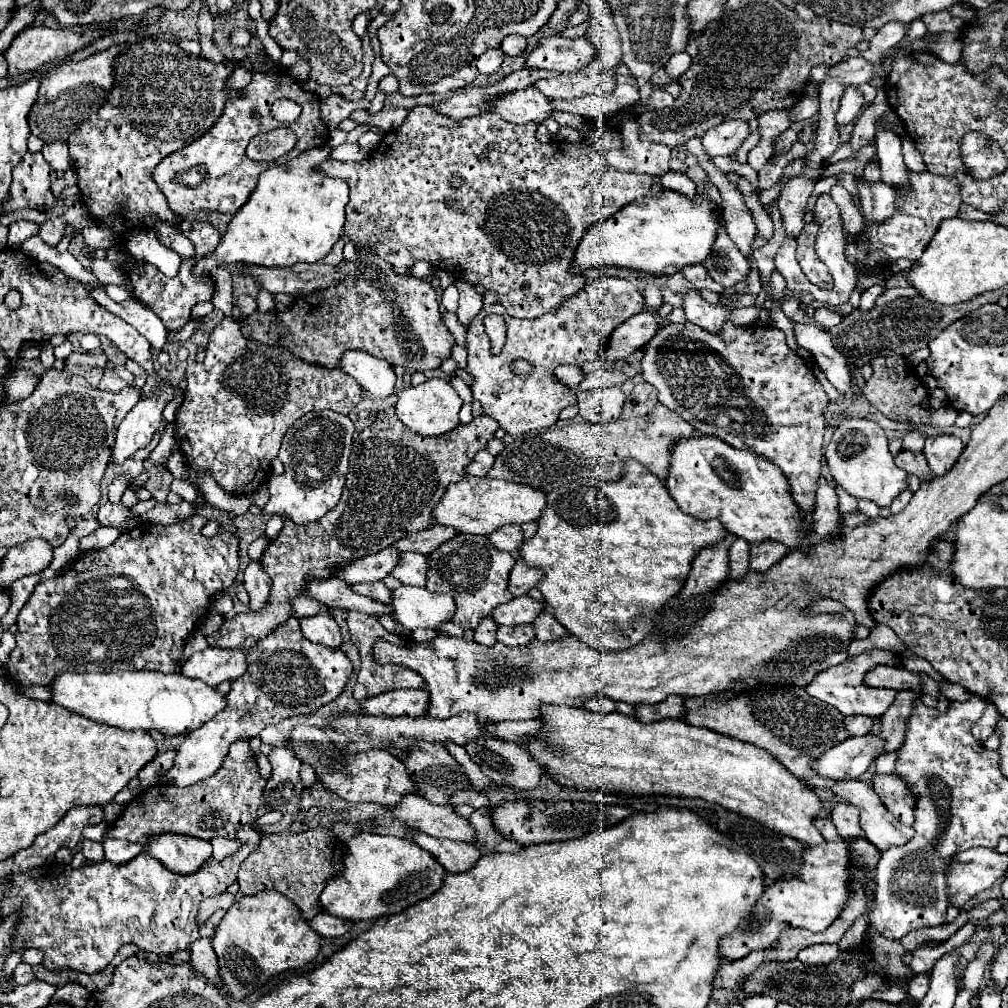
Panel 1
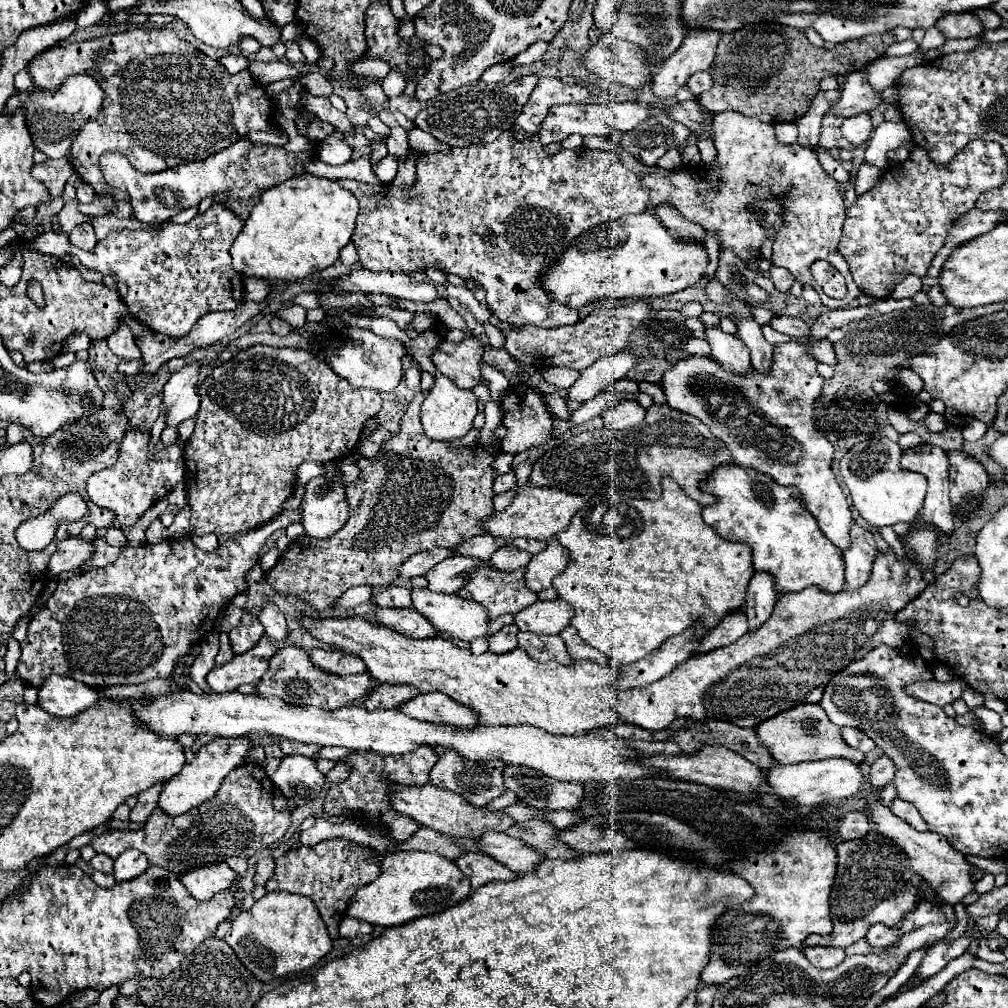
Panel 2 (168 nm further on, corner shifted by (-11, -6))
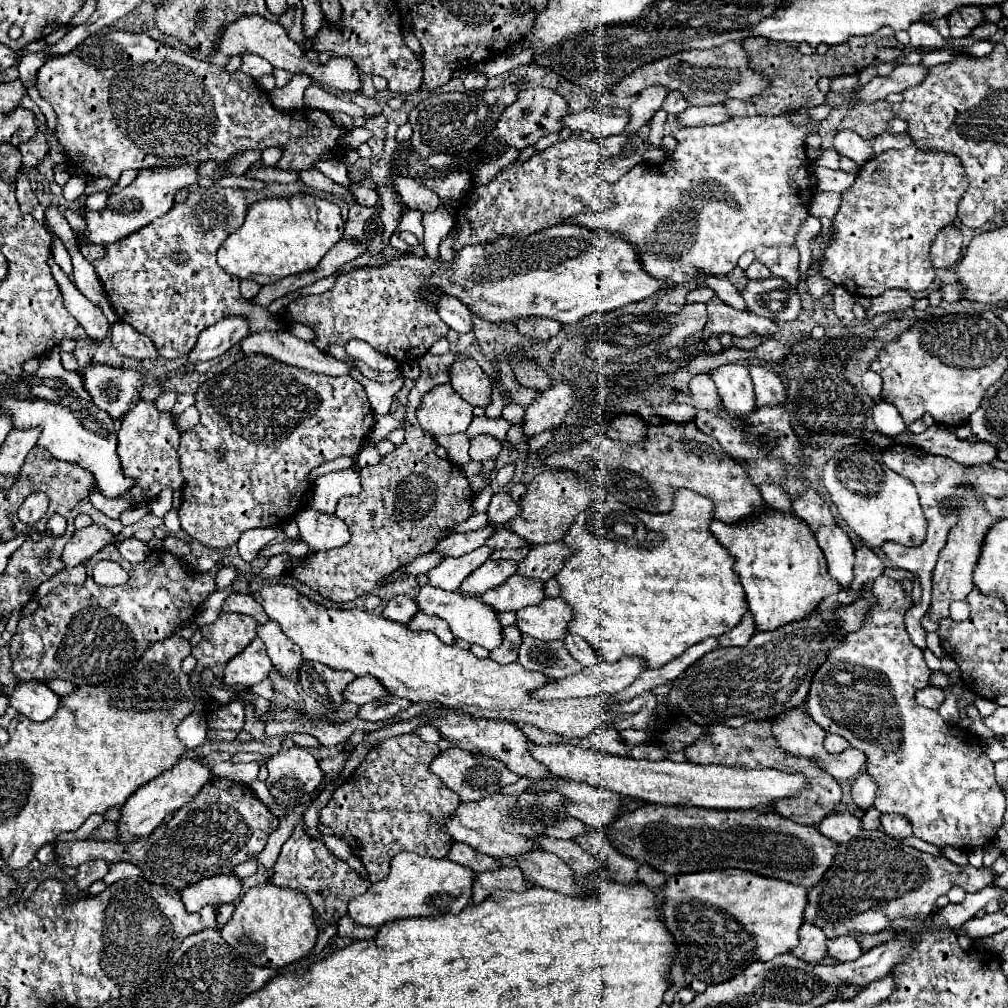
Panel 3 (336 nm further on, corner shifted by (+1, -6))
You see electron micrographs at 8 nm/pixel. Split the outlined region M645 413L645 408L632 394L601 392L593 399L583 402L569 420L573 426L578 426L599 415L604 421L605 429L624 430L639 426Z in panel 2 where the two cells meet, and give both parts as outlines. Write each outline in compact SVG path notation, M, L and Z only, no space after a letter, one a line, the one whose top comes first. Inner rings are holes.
M601 392L600 394L595 395L593 399L583 402L583 405L580 405L579 409L576 409L576 411L573 412L573 415L569 420L573 426L587 423L587 421L595 418L600 412L604 411L604 409L607 409L607 407L618 404L619 401L626 399L635 400L635 396L632 394Z
M626 399L611 405L600 412L605 429L624 430L639 426L644 420L646 410L637 400Z

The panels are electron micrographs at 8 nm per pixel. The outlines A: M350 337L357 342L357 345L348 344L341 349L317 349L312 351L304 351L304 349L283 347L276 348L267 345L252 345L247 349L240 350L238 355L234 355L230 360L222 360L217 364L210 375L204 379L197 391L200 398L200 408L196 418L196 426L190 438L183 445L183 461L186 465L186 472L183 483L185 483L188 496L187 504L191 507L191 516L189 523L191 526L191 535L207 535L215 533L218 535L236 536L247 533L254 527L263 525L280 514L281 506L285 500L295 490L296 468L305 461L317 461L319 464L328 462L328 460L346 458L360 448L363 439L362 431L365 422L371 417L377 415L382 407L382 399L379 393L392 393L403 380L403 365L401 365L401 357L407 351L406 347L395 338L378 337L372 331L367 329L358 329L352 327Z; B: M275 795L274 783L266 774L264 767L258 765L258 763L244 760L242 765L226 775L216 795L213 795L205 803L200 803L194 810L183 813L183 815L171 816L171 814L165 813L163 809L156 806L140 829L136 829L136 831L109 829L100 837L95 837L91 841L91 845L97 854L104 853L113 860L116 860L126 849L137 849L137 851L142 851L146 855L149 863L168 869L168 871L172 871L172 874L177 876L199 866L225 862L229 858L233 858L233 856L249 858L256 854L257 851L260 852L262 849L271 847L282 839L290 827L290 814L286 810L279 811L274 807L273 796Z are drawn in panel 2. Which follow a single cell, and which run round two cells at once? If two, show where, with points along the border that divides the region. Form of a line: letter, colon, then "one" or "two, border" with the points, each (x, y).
A: two, border (312, 351), (334, 371), (345, 378), (352, 387), (373, 388), (378, 393)
B: one

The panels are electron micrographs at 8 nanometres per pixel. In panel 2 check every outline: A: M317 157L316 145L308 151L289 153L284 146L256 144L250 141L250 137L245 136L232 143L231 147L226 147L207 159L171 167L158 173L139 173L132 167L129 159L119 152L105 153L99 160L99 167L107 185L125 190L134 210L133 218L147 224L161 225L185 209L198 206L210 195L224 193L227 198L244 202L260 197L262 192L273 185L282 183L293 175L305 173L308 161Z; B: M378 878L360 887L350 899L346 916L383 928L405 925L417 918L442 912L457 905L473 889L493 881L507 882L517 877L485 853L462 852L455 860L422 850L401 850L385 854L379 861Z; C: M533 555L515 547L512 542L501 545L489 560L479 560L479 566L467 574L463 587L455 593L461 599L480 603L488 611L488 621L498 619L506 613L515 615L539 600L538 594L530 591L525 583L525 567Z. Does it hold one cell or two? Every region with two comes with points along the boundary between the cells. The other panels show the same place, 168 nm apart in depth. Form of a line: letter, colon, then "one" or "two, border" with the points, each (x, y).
A: one
B: two, border (454, 860), (453, 862), (465, 876), (472, 890)
C: two, border (489, 559), (500, 570), (513, 570), (519, 566), (524, 568)

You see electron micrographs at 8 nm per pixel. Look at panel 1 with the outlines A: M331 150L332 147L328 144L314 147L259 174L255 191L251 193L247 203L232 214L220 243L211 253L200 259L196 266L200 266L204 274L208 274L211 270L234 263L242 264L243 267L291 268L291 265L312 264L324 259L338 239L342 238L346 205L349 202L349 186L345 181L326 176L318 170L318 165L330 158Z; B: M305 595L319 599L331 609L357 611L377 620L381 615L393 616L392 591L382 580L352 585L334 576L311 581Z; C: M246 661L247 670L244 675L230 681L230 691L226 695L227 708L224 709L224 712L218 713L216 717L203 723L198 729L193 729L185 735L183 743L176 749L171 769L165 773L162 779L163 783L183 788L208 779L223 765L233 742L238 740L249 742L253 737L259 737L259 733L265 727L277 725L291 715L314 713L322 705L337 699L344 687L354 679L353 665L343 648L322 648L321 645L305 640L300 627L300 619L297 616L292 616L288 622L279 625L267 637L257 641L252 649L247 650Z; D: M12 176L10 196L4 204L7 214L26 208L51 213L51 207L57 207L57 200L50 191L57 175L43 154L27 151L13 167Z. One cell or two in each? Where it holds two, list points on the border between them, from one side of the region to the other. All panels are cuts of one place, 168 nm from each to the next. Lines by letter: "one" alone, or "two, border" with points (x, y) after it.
A: one
B: two, border (352, 585), (351, 587), (360, 594), (389, 604)
C: one
D: one

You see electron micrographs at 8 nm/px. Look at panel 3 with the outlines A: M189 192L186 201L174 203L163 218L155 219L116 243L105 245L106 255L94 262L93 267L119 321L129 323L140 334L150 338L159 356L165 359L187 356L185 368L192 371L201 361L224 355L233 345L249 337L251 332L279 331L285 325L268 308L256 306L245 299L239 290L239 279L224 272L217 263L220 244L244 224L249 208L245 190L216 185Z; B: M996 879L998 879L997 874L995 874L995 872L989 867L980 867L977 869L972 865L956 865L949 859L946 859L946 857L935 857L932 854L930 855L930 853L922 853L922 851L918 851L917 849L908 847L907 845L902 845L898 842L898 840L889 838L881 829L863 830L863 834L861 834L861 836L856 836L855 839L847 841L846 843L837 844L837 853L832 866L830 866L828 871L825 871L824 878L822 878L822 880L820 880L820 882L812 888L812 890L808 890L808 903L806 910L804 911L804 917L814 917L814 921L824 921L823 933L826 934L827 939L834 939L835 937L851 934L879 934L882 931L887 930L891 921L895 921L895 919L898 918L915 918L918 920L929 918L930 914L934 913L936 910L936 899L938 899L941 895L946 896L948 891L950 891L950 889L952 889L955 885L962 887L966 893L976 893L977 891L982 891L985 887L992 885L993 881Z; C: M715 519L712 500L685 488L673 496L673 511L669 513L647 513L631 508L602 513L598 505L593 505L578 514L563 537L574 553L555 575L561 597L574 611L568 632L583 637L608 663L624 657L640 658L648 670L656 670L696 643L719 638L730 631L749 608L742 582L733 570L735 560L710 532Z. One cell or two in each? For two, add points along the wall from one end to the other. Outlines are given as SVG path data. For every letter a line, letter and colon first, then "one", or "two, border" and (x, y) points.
A: two, border (251, 331), (249, 322), (242, 315), (226, 316), (210, 324), (197, 337), (187, 356)
B: one
C: one

